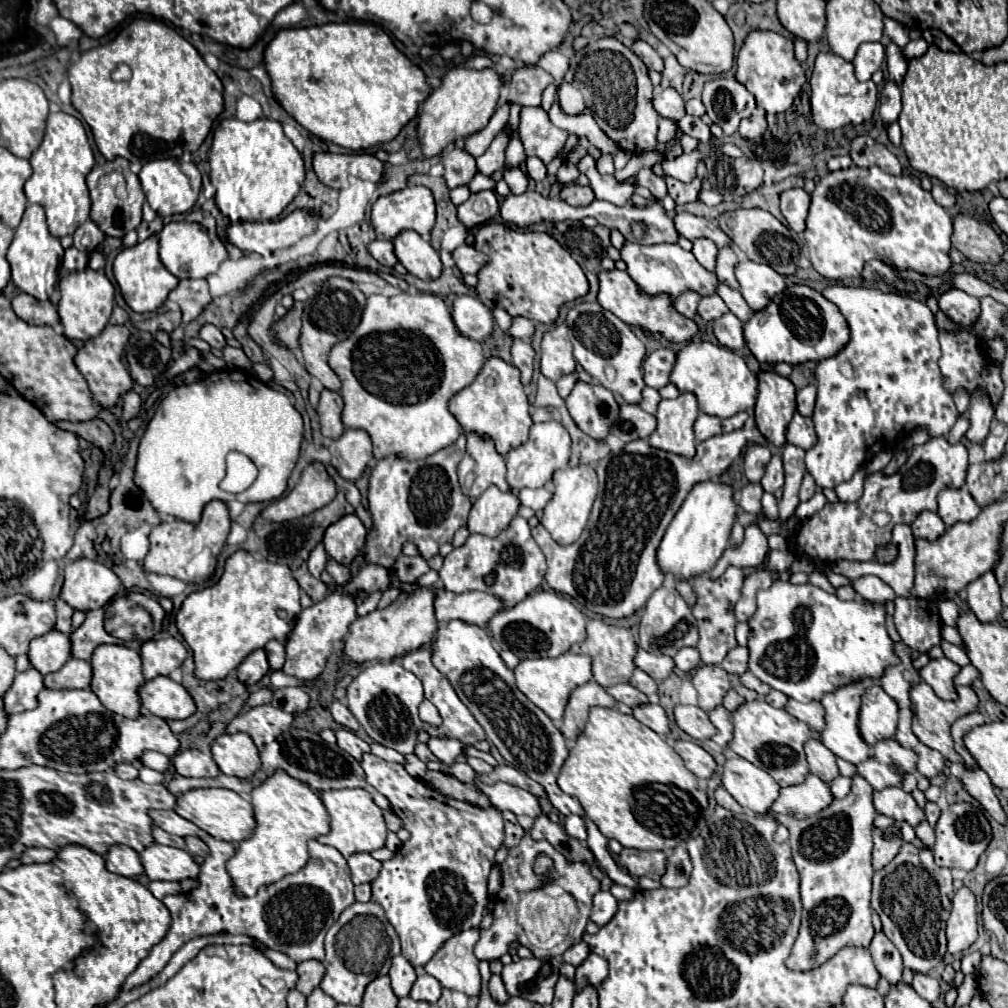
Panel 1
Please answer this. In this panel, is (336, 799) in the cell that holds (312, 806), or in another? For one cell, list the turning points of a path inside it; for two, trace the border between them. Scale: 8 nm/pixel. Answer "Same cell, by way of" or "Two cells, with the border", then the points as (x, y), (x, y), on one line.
Two cells, with the border (317, 840), (317, 838), (320, 837), (320, 835), (325, 835), (326, 833), (328, 833), (328, 831), (330, 831), (330, 818), (318, 793)

